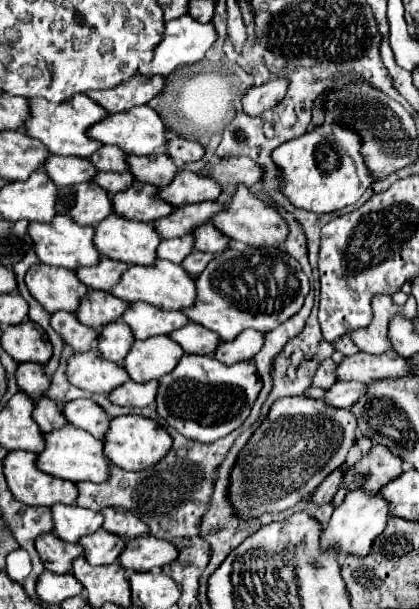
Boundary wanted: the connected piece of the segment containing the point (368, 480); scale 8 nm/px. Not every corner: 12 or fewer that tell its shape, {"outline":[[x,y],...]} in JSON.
{"outline":[[383,444],[351,466],[343,482],[367,492],[403,474]]}

